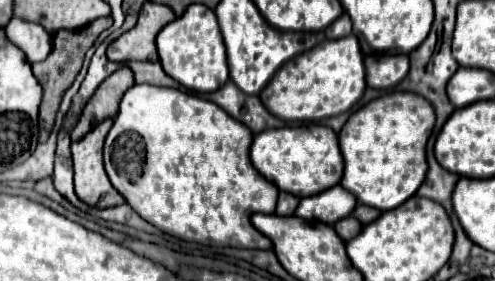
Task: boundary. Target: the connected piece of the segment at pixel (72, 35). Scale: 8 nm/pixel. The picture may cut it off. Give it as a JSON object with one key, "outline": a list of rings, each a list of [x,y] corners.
{"outline":[[[102,17],[102,19],[96,19],[94,23],[86,25],[84,29],[78,29],[78,31],[58,31],[54,35],[54,41],[52,41],[52,45],[54,45],[52,53],[44,61],[32,65],[32,71],[34,71],[36,79],[44,87],[44,99],[42,99],[42,105],[40,105],[40,141],[48,139],[48,135],[50,135],[50,131],[54,127],[54,121],[56,121],[56,113],[58,113],[62,95],[74,83],[78,71],[82,69],[82,61],[84,61],[86,51],[94,45],[96,37],[104,29],[108,29],[110,25],[112,25],[112,19],[110,17]]]}

